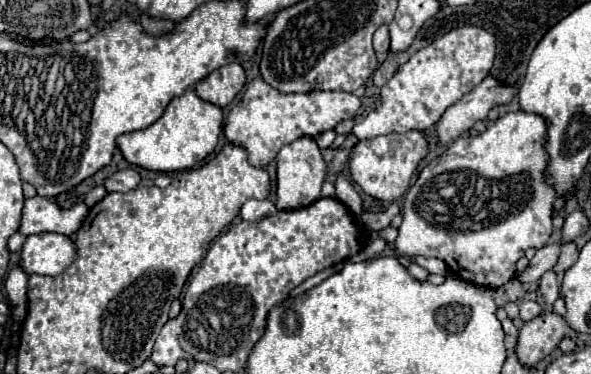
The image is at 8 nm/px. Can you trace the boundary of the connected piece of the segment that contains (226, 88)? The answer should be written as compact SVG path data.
M233 62L213 70L209 76L195 84L197 94L221 108L225 108L245 86L245 70L241 64Z

